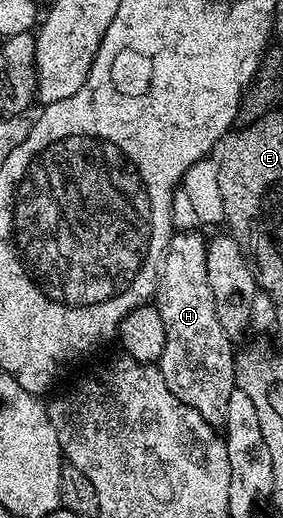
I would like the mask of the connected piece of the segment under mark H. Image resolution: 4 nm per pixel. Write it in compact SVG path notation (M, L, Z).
M188 231L185 235L176 233L159 260L154 306L162 317L162 325L166 325L166 345L158 366L170 393L174 393L178 401L190 405L190 409L198 412L207 423L220 425L226 417L230 393L236 390L236 355L232 351L233 340L218 321L214 309L214 293L210 293L210 281L206 277L207 248L205 236L196 231Z

